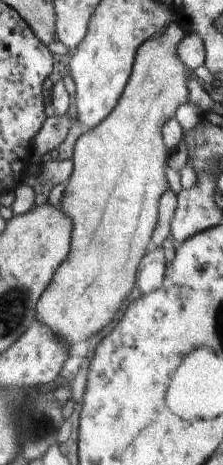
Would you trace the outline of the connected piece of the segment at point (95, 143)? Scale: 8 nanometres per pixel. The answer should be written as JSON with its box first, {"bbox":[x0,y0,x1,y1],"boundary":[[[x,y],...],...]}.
{"bbox":[36,23,194,348],"boundary":[[[170,23],[168,27],[165,27],[162,35],[150,38],[142,43],[142,45],[138,47],[128,83],[126,83],[126,87],[124,87],[124,91],[122,91],[122,95],[120,99],[118,99],[116,107],[114,107],[110,115],[108,115],[100,125],[97,125],[94,129],[85,130],[76,140],[73,157],[71,159],[73,161],[73,172],[68,180],[59,206],[60,209],[62,209],[62,213],[72,221],[70,253],[68,253],[66,261],[62,261],[62,263],[58,265],[58,271],[54,273],[52,283],[46,287],[44,293],[42,293],[40,299],[38,299],[38,303],[36,303],[36,320],[50,327],[50,329],[68,345],[68,348],[76,345],[76,343],[80,343],[80,341],[88,339],[90,335],[94,335],[94,333],[98,333],[103,327],[106,327],[106,325],[114,319],[118,307],[120,307],[125,300],[128,300],[128,293],[132,291],[134,281],[137,279],[137,273],[139,271],[138,265],[141,265],[142,258],[147,253],[146,248],[148,247],[148,242],[156,227],[160,198],[162,194],[166,194],[170,191],[168,180],[164,173],[168,167],[167,158],[169,157],[169,151],[162,141],[162,127],[169,119],[175,117],[176,109],[178,109],[180,105],[184,105],[184,103],[188,102],[189,91],[186,83],[188,83],[188,79],[194,77],[178,55],[178,44],[182,41],[184,35],[184,30],[178,23]]]}

